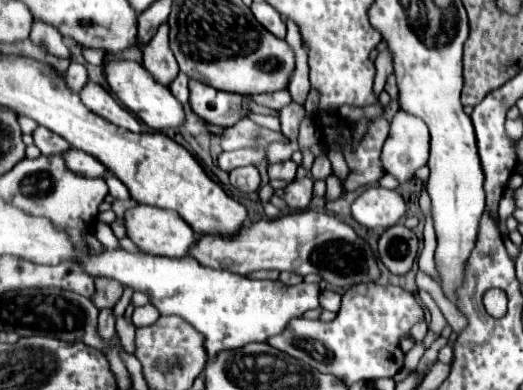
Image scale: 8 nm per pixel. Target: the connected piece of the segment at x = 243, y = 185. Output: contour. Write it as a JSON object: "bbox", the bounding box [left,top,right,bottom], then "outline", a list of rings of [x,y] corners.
{"bbox":[230,166,260,192],"outline":[[[242,166],[230,172],[230,184],[242,192],[256,192],[260,186],[260,172],[256,166]]]}

